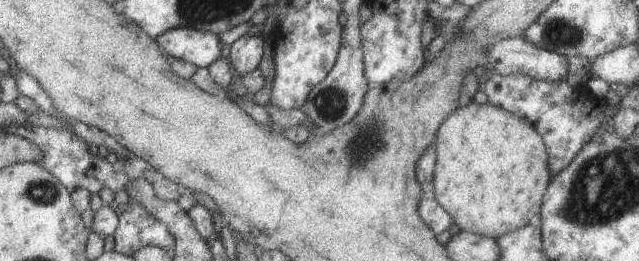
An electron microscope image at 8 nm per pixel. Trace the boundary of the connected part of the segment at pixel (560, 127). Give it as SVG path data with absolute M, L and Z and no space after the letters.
M490 71L488 80L481 84L480 90L488 98L490 106L498 106L510 114L516 114L534 126L546 148L550 178L558 176L558 172L574 160L578 150L595 136L596 130L609 123L604 119L604 110L608 106L606 98L595 98L586 85L580 83L568 86L566 80L537 80L520 73L500 76Z

